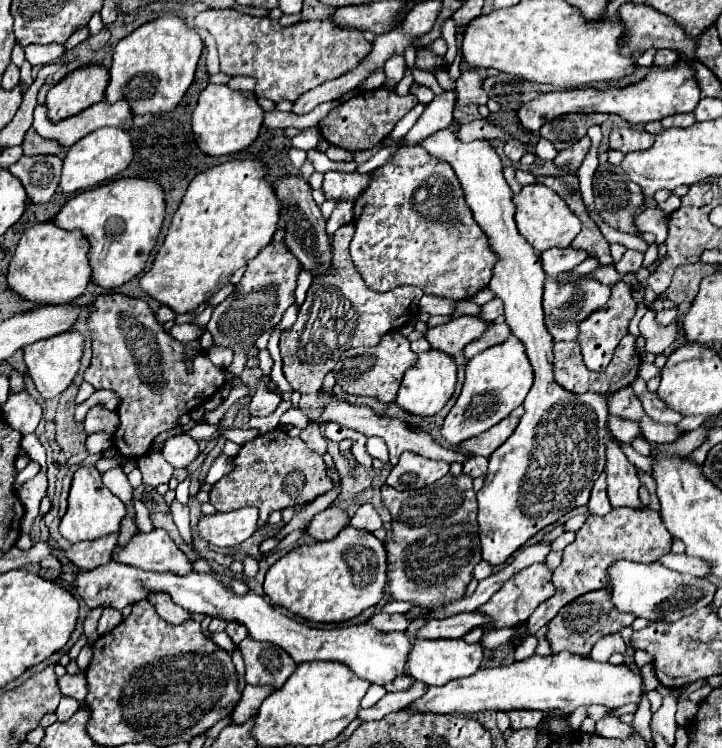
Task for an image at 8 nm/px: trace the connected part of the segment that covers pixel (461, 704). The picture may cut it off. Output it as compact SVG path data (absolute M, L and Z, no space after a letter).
M568 651L558 655L532 655L524 661L514 661L504 667L486 667L478 669L470 677L448 681L440 687L428 687L424 697L412 701L408 711L424 713L478 713L478 711L510 711L510 709L540 709L554 711L562 709L564 713L576 711L580 705L604 705L604 707L622 707L628 703L640 701L640 673L634 673L626 665L596 663L590 657L578 657Z

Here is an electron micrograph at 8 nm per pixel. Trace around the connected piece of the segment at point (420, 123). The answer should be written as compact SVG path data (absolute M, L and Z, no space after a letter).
M456 89L450 91L442 91L440 95L434 97L432 103L428 103L428 107L424 109L424 113L420 115L420 119L416 121L416 125L408 131L408 135L402 141L404 149L410 147L418 147L424 143L426 137L430 137L432 133L444 129L450 121L452 121L452 109L456 103Z

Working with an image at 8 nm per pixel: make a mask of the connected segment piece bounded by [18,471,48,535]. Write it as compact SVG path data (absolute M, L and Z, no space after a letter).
M40 471L34 479L26 481L20 489L18 489L18 497L22 501L22 505L26 507L26 513L22 517L22 531L26 535L30 535L32 531L32 523L34 519L38 517L38 507L40 507L40 501L46 497L46 475Z

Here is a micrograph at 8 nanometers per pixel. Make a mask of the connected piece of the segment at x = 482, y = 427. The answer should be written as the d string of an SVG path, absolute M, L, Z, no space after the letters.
M510 335L508 341L472 357L466 365L466 381L462 393L440 429L442 437L450 445L460 445L462 441L494 427L504 417L508 417L512 409L524 403L524 397L532 387L532 377L532 365L524 353L524 345L514 335Z

